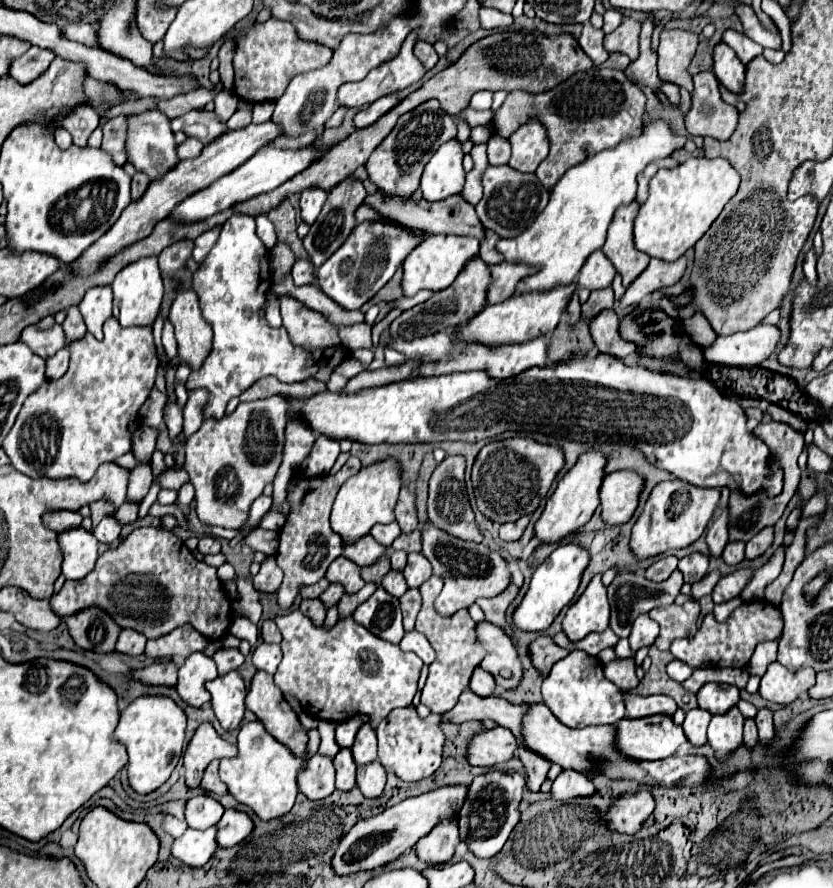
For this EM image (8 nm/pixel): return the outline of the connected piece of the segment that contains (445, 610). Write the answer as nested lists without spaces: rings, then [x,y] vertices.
[[[426,522],[420,528],[420,532],[422,532],[422,554],[432,564],[432,574],[444,580],[444,590],[434,602],[434,610],[440,616],[452,616],[462,608],[470,608],[478,598],[494,598],[510,584],[508,564],[498,552],[486,548],[484,544],[454,538],[442,532],[440,528],[434,528],[430,522]]]

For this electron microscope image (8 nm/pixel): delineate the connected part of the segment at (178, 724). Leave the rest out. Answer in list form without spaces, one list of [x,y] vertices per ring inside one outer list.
[[[142,696],[120,714],[114,740],[118,740],[128,750],[128,784],[136,794],[150,794],[170,778],[182,756],[184,730],[186,716],[182,708],[178,708],[166,696]]]

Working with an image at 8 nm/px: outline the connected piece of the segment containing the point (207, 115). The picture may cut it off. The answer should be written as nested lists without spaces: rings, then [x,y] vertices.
[[[190,110],[186,116],[170,120],[174,132],[184,132],[186,136],[198,138],[202,144],[210,144],[214,138],[222,136],[228,128],[218,120],[214,112]]]

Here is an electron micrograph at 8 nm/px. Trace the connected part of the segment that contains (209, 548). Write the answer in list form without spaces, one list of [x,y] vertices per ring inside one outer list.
[[[202,536],[198,542],[198,552],[202,554],[218,554],[220,552],[220,542],[212,536]]]

